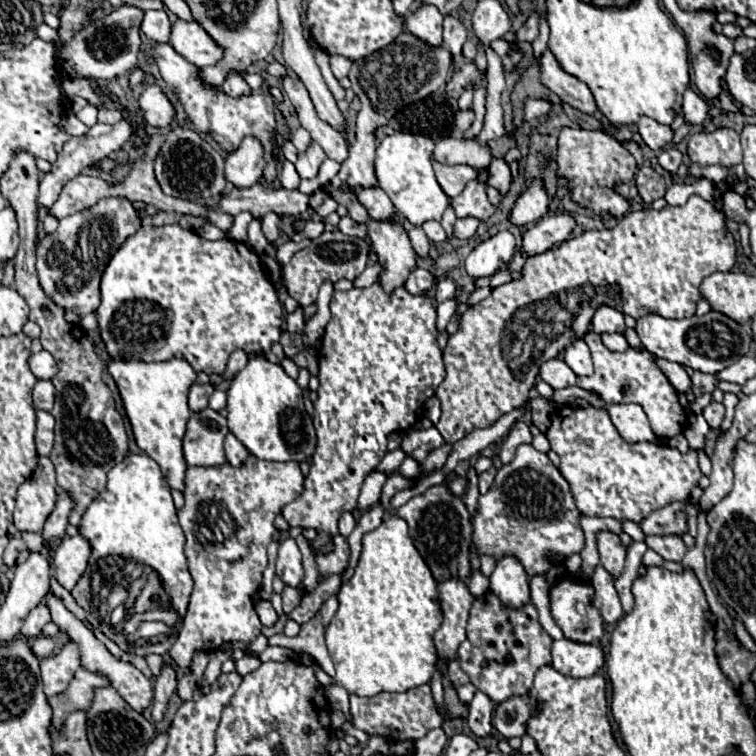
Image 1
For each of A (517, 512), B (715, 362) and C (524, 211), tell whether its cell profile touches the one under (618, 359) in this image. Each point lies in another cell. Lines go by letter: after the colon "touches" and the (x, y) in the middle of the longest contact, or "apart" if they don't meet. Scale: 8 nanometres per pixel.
A: apart
B: touches (649, 351)
C: apart

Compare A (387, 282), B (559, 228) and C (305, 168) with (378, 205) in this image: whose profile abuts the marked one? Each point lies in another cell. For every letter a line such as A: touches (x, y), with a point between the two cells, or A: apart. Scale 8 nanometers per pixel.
A: touches (384, 220)
B: apart
C: apart

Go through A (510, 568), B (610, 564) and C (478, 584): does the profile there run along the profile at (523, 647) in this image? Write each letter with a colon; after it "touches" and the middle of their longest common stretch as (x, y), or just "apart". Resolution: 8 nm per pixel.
A: touches (504, 605)
B: apart
C: touches (482, 595)

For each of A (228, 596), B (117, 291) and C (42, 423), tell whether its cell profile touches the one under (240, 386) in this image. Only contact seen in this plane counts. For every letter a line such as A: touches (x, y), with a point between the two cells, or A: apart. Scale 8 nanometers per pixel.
A: touches (273, 460)
B: touches (256, 355)
C: apart

